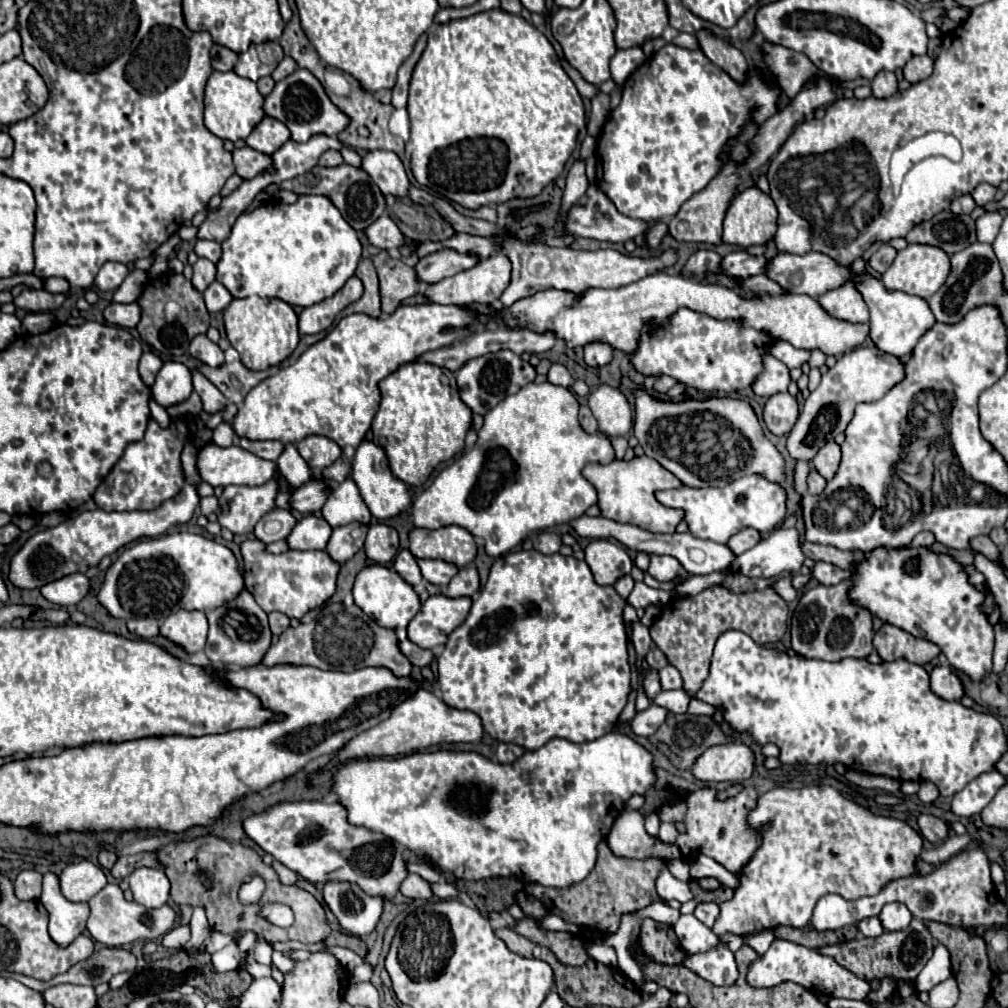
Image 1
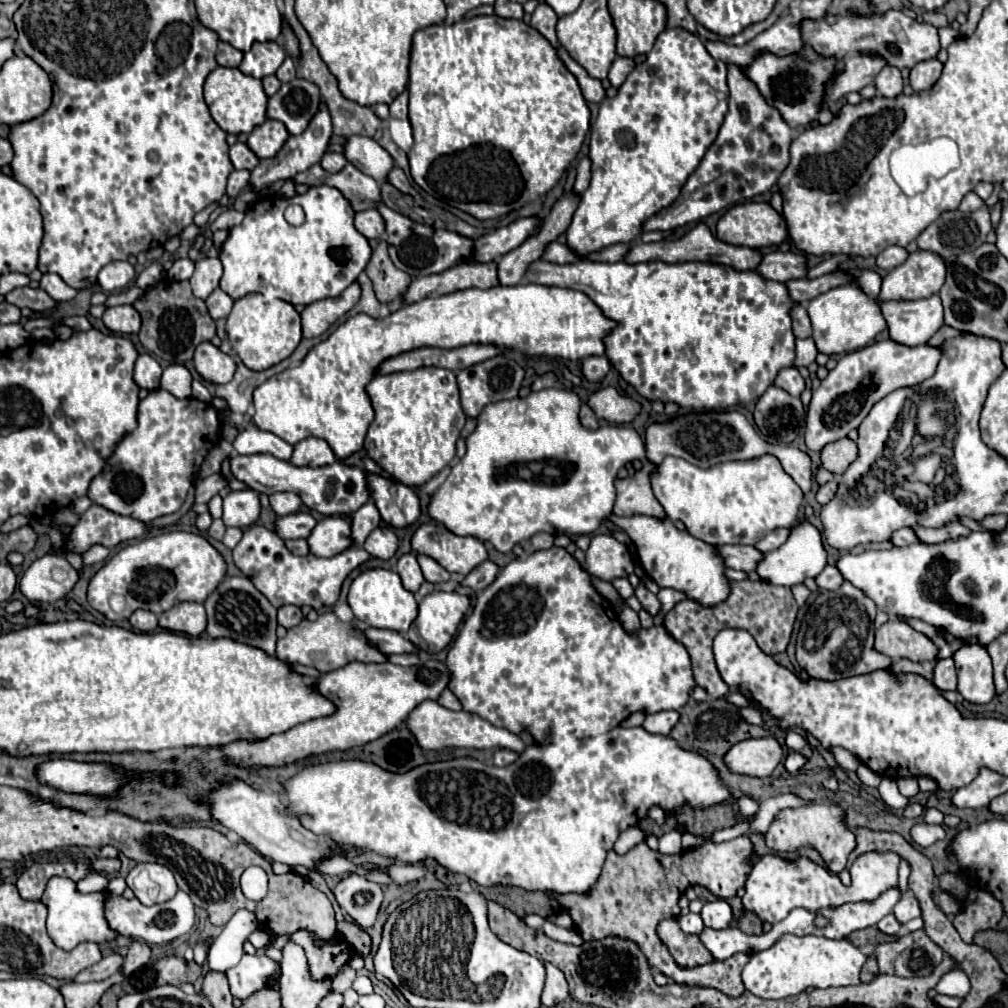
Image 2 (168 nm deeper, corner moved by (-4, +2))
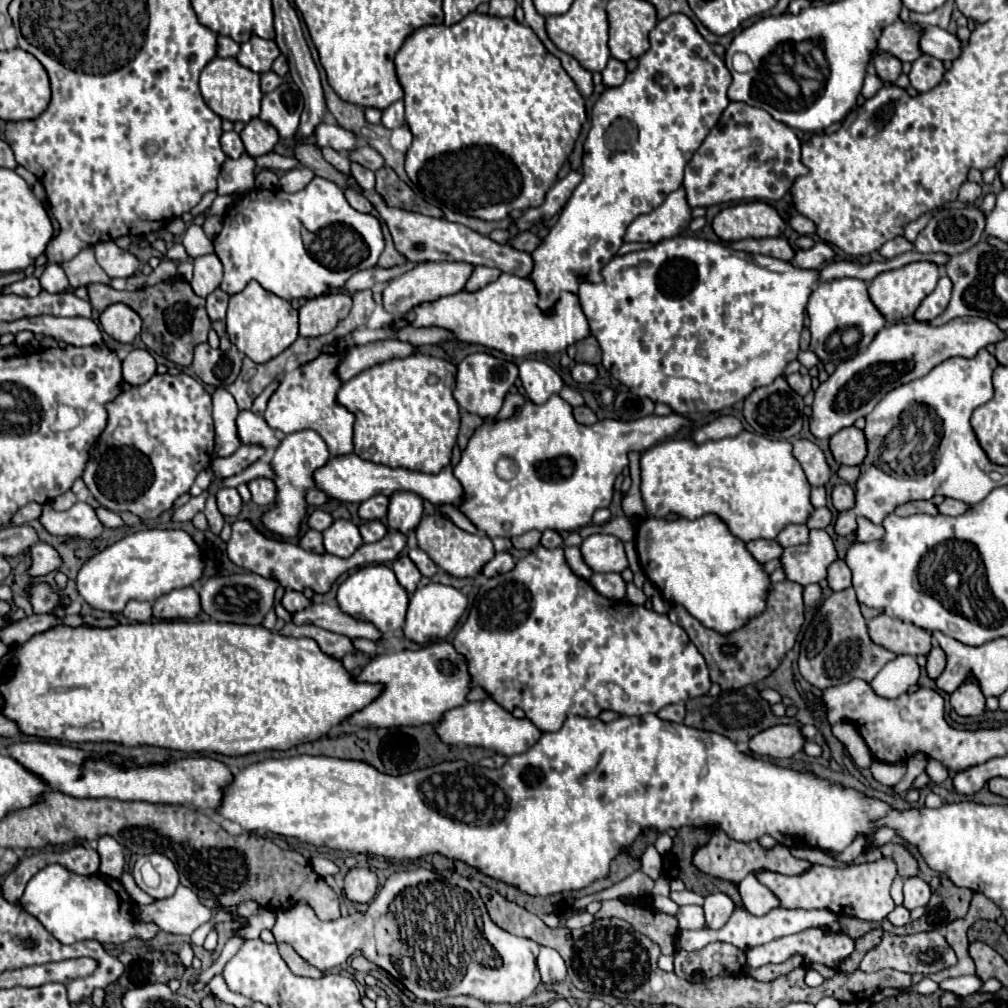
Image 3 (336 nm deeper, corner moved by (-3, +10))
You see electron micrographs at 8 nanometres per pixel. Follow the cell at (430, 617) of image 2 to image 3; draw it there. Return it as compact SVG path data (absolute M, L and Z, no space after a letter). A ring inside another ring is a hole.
M428 584L428 586L420 586L414 596L410 598L408 604L408 614L406 614L406 622L404 622L404 636L408 640L414 640L418 644L428 644L428 642L436 642L436 640L444 640L454 626L458 624L458 620L462 618L464 610L468 606L466 596L452 588L452 586L444 586L444 584Z

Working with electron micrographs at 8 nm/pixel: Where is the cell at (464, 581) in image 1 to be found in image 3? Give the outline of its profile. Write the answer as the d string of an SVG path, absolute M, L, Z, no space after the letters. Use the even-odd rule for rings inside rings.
M496 552L496 556L484 566L482 574L484 576L496 576L502 572L510 572L516 566L516 560L510 552Z

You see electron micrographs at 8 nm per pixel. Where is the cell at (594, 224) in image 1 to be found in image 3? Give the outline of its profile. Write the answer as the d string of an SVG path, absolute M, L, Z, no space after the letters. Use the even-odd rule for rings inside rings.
M730 102L720 122L688 162L684 188L692 208L742 200L770 202L780 200L792 188L794 180L804 174L808 174L808 168L800 158L800 140L788 126L776 122L760 108Z

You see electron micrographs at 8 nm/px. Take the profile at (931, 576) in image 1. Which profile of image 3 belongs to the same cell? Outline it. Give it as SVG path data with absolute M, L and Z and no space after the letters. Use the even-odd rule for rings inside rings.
M966 682L956 690L956 694L950 696L950 704L956 714L960 716L978 716L984 712L984 694L980 694L980 688L976 682Z

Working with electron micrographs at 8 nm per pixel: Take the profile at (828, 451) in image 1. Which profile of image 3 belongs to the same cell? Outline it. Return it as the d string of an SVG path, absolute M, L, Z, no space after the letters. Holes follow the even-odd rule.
M856 426L840 430L840 434L834 434L830 438L830 450L838 464L844 464L844 466L862 464L866 458L866 452L868 452L864 430L856 428Z

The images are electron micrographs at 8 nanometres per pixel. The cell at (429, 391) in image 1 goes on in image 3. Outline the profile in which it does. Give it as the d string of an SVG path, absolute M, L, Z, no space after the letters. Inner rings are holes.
M420 352L374 364L344 382L336 392L336 402L356 418L354 454L390 468L438 474L450 464L460 426L460 408L452 394L454 384L454 364Z

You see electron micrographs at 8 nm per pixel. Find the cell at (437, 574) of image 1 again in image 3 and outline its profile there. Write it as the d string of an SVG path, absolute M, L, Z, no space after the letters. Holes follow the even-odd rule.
M412 548L410 552L408 552L408 558L416 564L416 568L420 570L420 574L422 576L434 576L436 574L436 570L438 570L438 566L430 560L430 556L424 552L424 550L420 550L420 548Z

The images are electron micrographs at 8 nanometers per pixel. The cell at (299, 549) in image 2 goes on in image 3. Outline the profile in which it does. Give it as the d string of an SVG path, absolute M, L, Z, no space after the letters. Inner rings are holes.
M308 530L302 538L300 538L300 546L308 552L316 552L316 554L326 554L324 544L322 544L322 534L318 530Z

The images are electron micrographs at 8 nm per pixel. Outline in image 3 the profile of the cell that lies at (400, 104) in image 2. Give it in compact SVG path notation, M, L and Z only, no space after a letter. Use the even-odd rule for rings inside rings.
M394 102L392 106L388 106L388 110L382 112L382 124L388 128L388 130L394 130L394 128L400 128L404 126L404 102Z

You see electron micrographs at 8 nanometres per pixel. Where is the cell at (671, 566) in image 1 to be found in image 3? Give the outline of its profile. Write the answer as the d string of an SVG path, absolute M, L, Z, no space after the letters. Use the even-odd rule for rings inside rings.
M704 514L698 520L678 518L672 522L648 516L638 524L636 550L642 572L660 590L662 598L670 604L684 606L702 626L710 630L716 630L724 636L732 634L734 630L740 630L748 620L760 616L766 610L772 584L770 574L764 572L762 564L746 550L746 542L736 538L716 514Z

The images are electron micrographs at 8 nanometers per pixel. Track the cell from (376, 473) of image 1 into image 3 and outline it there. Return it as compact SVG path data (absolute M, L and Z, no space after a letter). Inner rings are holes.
M394 494L390 498L390 506L388 506L388 526L408 534L412 530L416 530L416 526L422 520L422 498L416 494Z

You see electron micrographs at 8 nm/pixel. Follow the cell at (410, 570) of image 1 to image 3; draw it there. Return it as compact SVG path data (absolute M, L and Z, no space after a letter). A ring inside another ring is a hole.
M400 556L398 560L394 560L392 570L394 570L400 586L408 592L408 596L412 596L420 578L422 578L422 574L420 574L420 570L416 570L414 562L408 556Z

